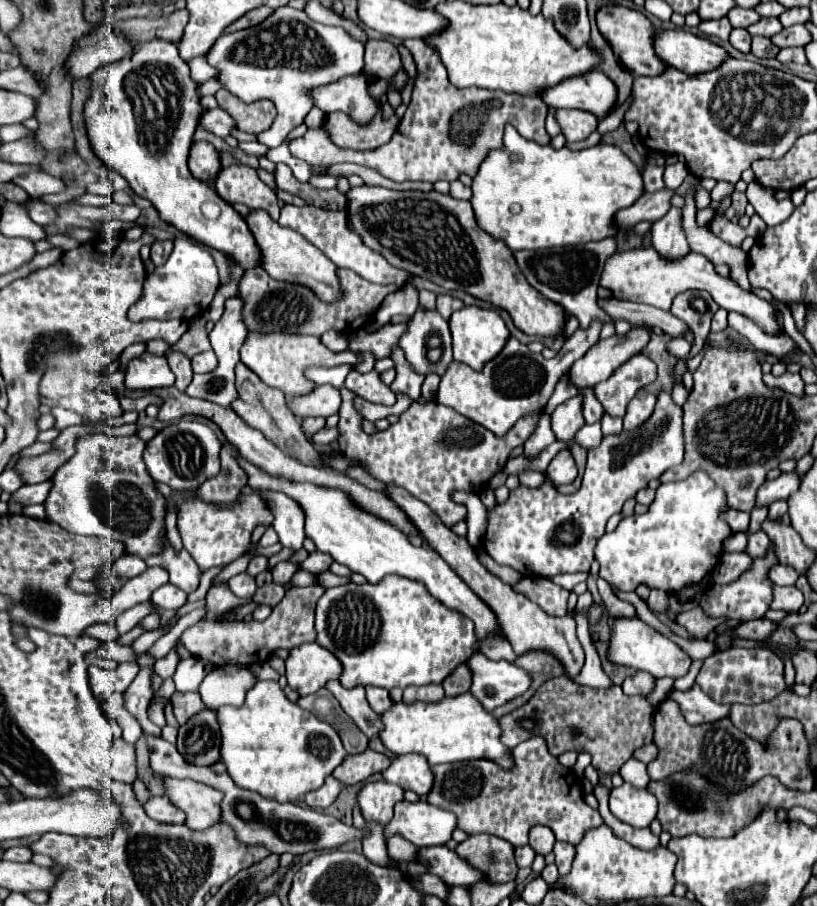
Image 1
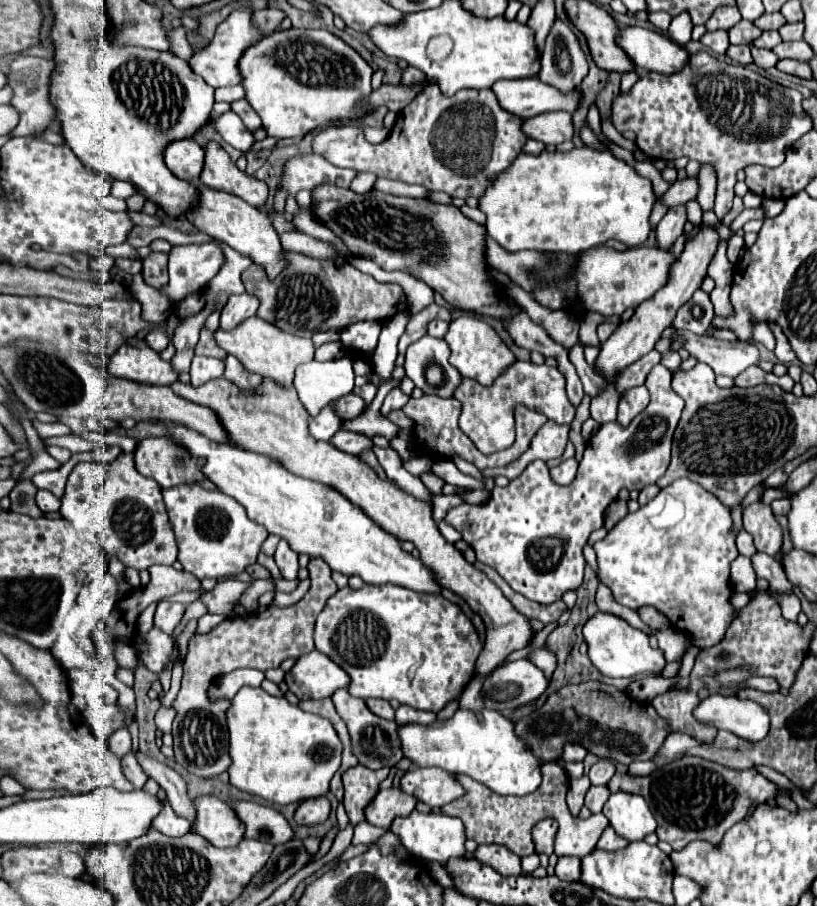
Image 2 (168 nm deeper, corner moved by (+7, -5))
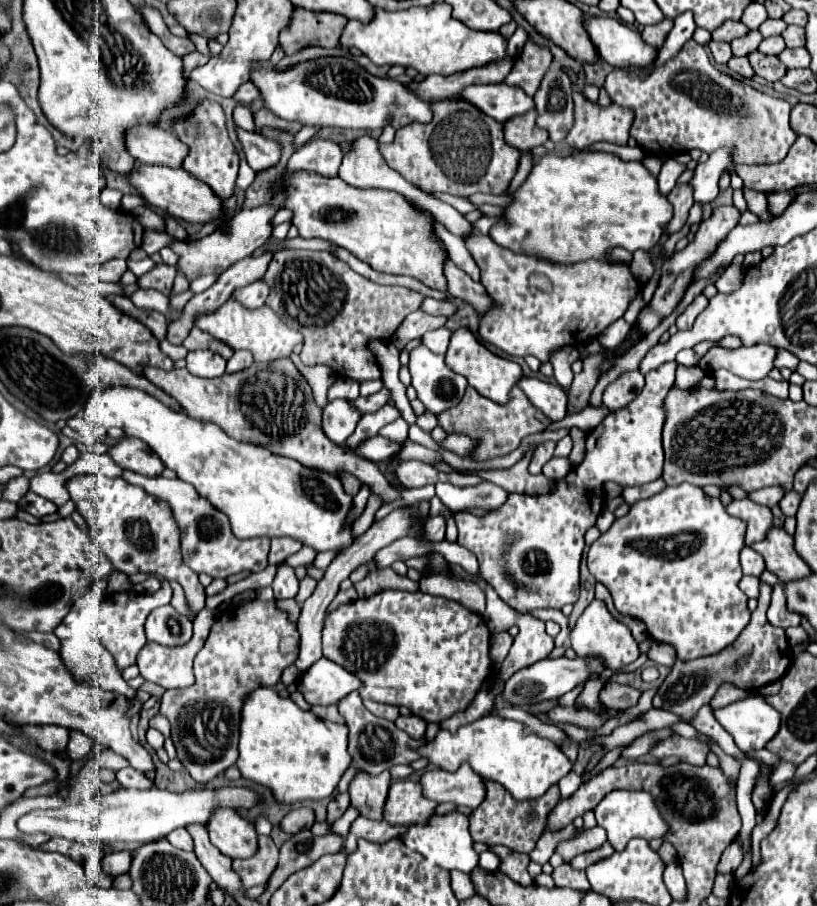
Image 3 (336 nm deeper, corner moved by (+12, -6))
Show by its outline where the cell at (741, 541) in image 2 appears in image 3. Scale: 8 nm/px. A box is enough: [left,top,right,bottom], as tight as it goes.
[740,547,766,577]

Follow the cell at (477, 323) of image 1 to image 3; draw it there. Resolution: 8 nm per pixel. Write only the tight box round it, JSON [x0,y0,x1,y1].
[446,329,522,403]

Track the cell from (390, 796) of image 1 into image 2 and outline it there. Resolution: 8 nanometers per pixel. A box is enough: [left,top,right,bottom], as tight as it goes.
[365,788,415,828]

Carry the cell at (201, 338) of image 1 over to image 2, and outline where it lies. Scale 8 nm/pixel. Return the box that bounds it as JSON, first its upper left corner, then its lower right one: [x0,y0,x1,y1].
[195,328,227,360]

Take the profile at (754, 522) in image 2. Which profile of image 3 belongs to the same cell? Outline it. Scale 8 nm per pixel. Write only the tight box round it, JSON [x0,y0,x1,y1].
[726,499,772,545]

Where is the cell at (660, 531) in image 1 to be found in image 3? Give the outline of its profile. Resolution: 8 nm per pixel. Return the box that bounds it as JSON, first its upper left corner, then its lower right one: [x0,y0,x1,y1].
[588,483,750,661]

